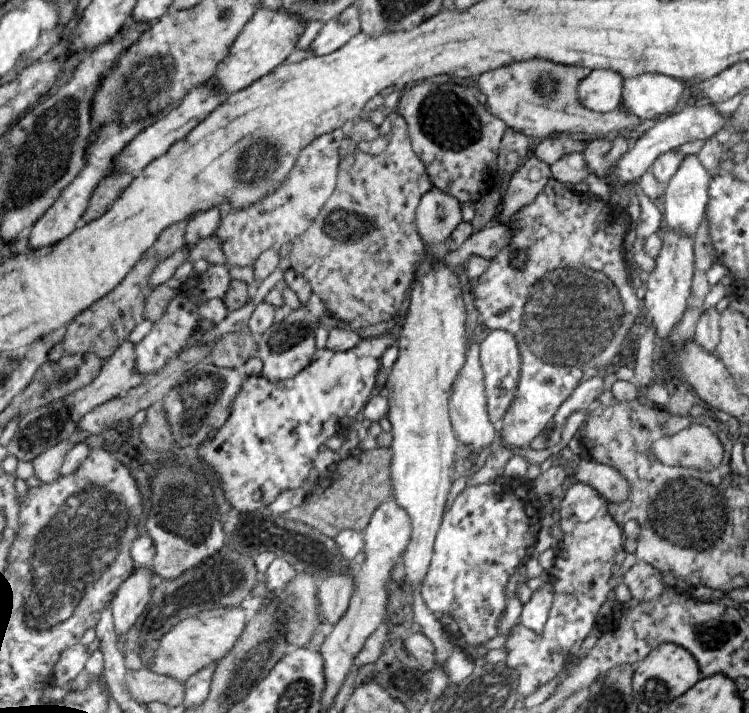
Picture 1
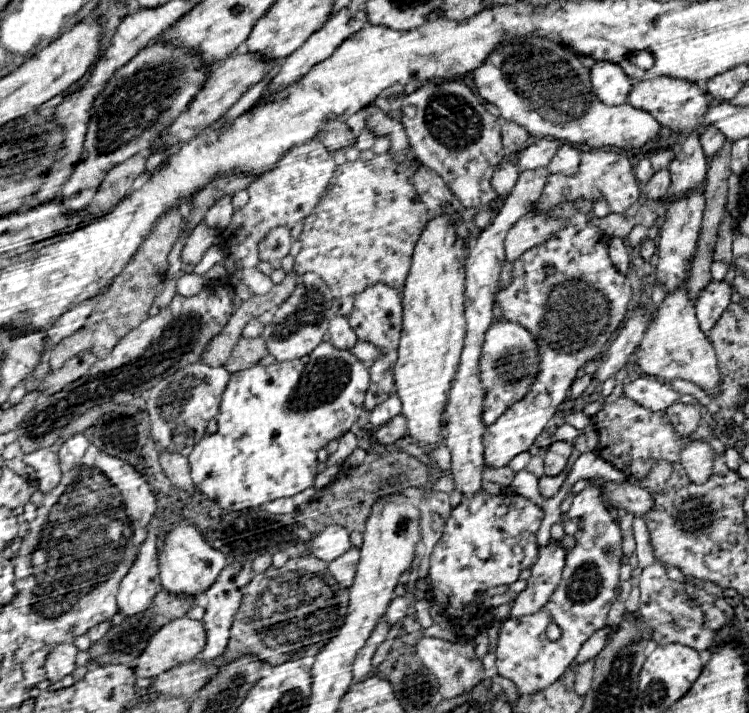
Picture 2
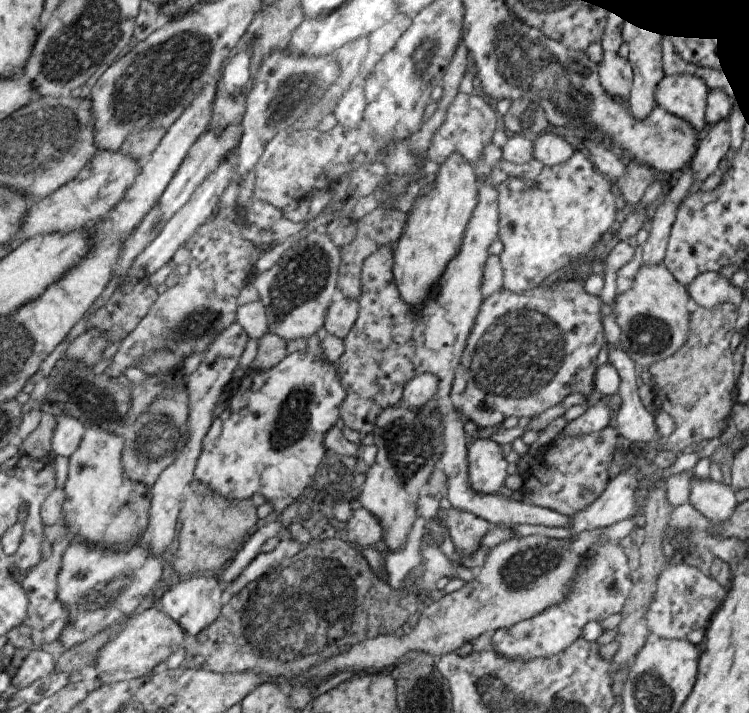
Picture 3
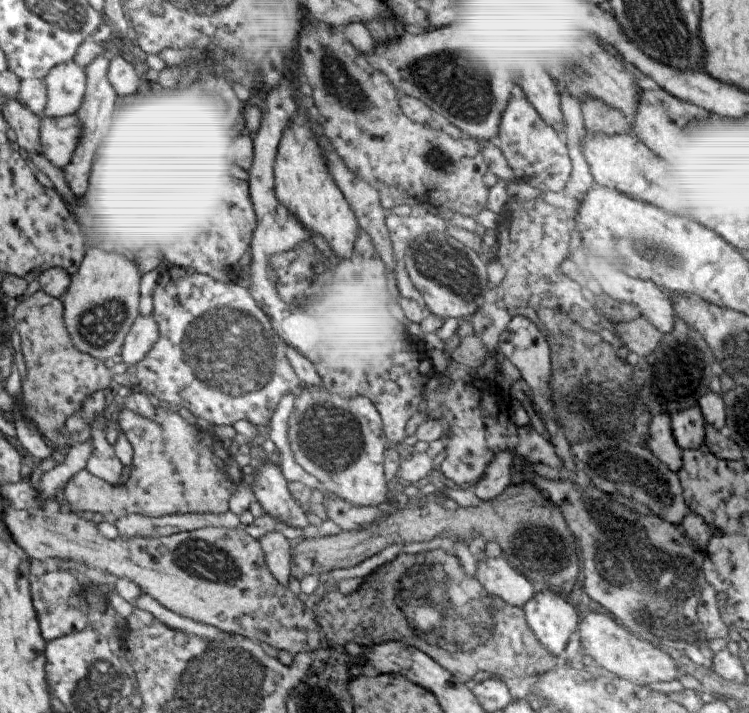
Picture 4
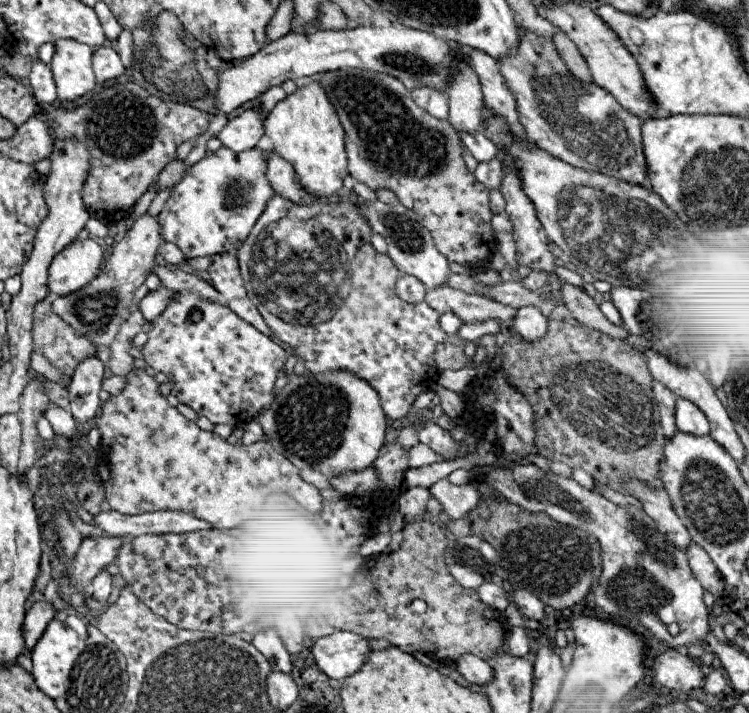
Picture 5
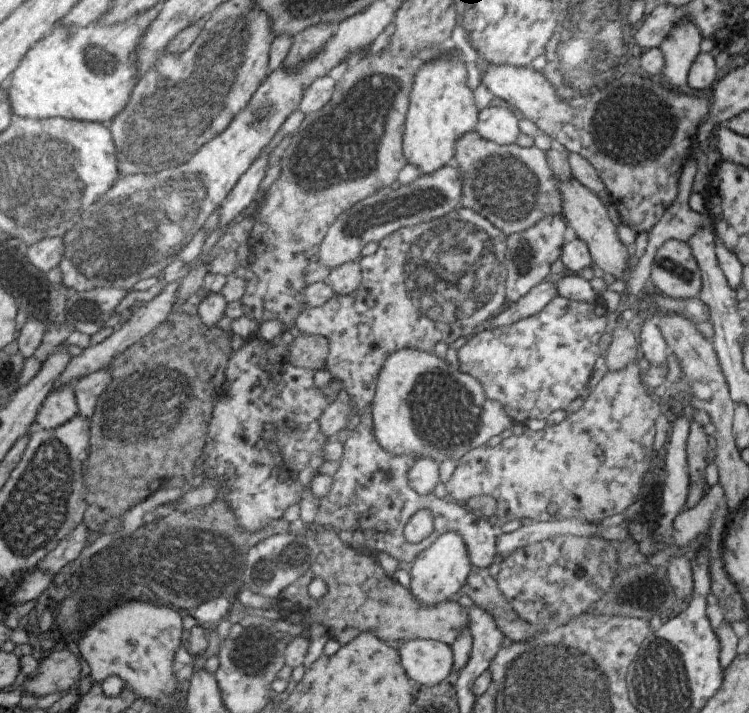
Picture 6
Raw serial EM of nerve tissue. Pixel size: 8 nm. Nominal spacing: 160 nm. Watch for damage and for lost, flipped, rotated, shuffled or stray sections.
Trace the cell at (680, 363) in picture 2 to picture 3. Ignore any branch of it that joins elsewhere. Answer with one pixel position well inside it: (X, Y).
(653, 322)

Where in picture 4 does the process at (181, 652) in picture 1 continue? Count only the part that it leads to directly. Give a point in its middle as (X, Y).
(614, 648)

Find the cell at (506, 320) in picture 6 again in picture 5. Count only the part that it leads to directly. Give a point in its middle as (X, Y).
(177, 280)

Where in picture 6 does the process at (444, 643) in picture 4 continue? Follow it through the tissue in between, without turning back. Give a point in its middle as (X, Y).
(360, 598)

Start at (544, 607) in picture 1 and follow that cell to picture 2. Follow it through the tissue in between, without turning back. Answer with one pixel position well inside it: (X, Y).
(546, 573)

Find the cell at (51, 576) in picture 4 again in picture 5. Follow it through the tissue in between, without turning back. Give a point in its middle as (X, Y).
(35, 621)

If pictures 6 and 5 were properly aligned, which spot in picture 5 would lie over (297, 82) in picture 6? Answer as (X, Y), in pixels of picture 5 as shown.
(451, 82)

